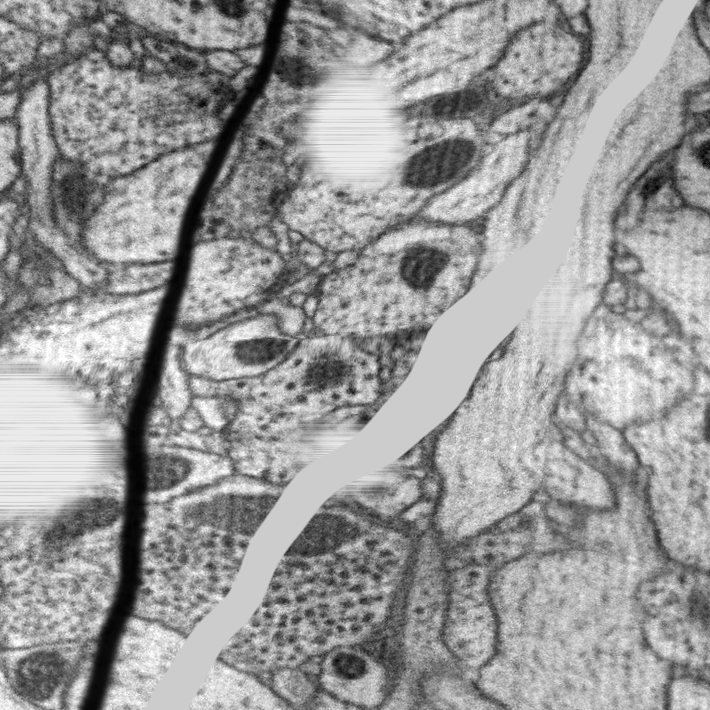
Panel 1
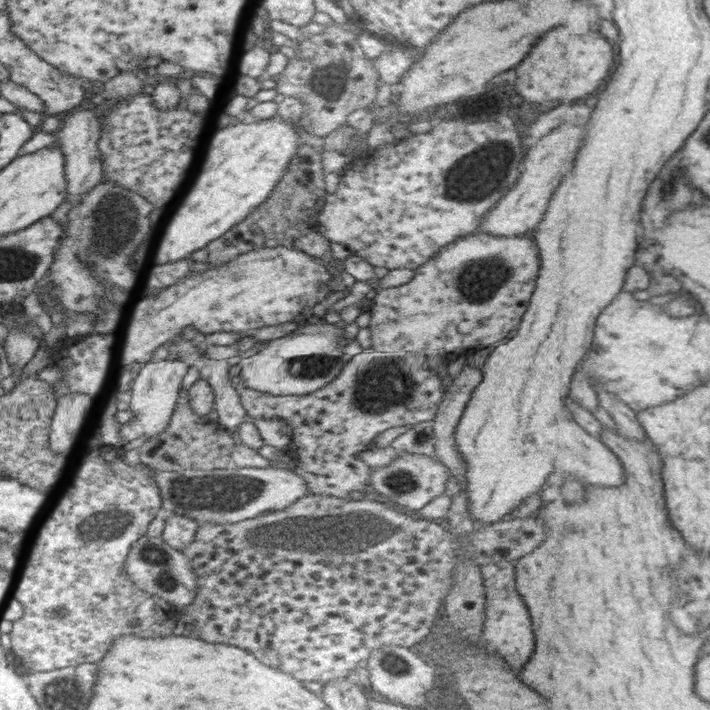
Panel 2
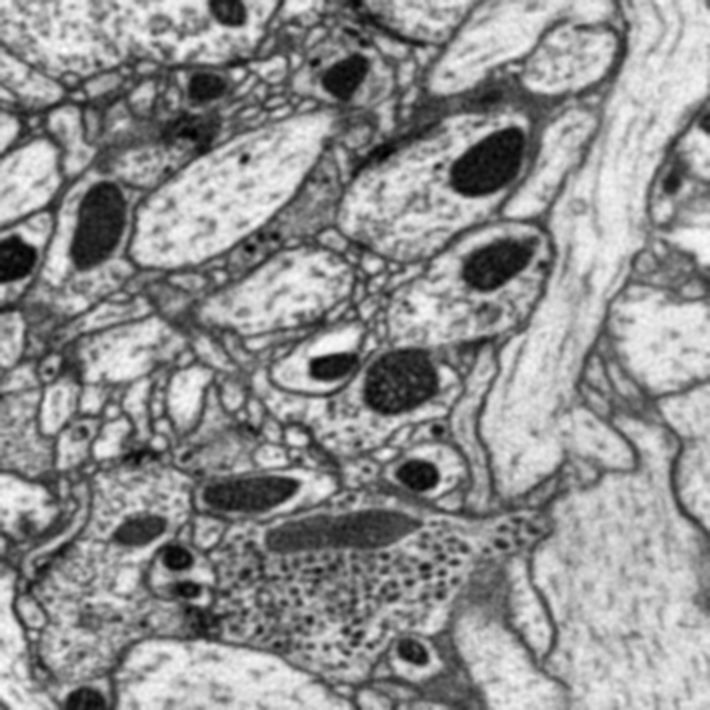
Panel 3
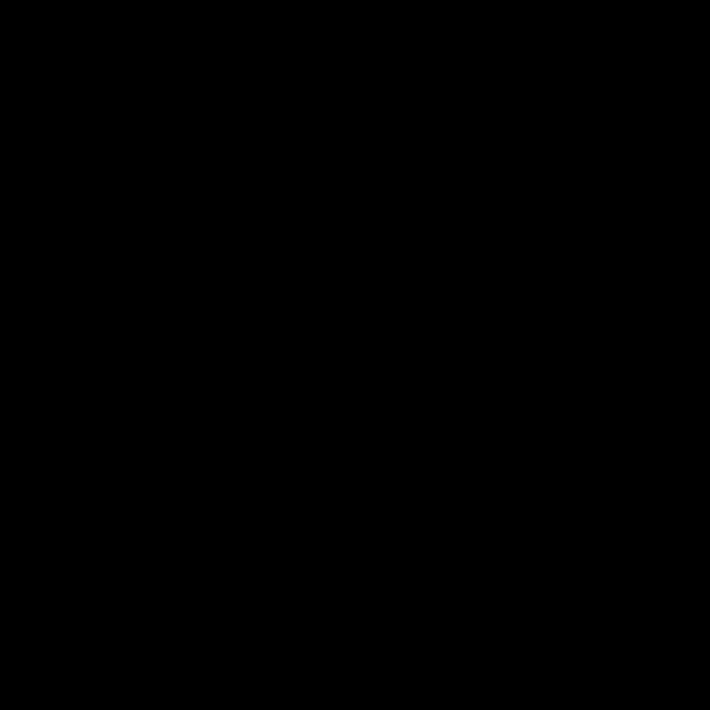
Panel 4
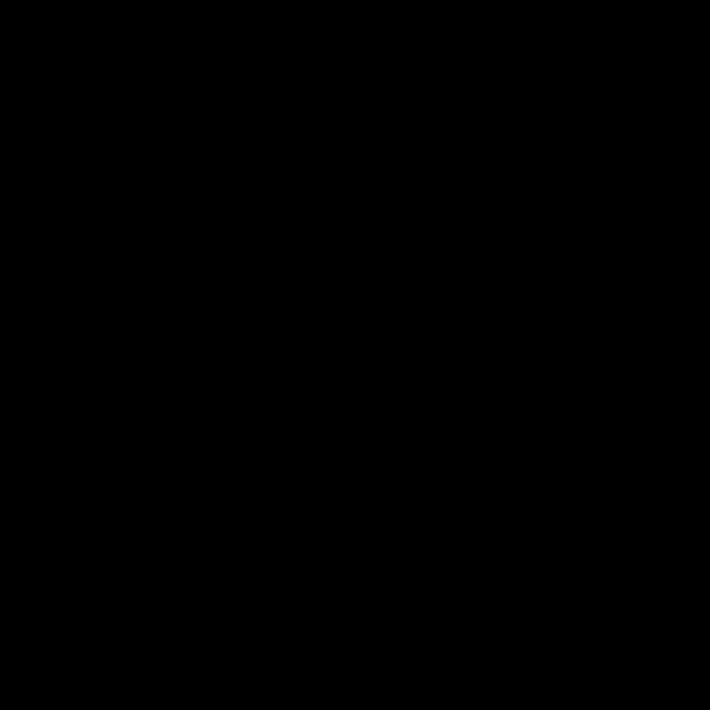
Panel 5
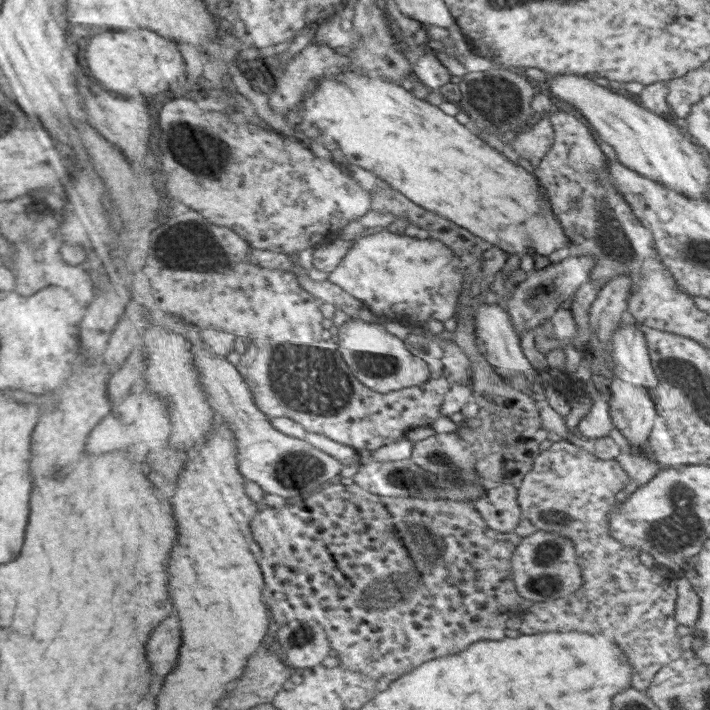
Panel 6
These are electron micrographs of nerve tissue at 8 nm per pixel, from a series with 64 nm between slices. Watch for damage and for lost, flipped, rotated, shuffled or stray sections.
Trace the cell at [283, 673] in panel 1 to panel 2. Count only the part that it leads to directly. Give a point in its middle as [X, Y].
[348, 701]

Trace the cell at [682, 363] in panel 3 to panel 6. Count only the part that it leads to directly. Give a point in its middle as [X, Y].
[12, 342]

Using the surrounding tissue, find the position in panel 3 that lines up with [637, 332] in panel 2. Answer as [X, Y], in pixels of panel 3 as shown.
[647, 318]

